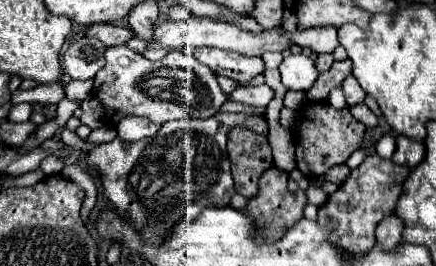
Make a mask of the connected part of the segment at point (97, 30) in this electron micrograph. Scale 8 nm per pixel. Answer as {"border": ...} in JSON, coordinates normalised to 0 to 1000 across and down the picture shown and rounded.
{"border":[[[227,86],[200,109],[195,124],[200,139],[222,139],[227,154],[236,154],[245,177],[259,169],[287,169],[296,147],[310,139],[305,109],[296,102],[268,102],[268,94],[250,94],[250,86]]]}

